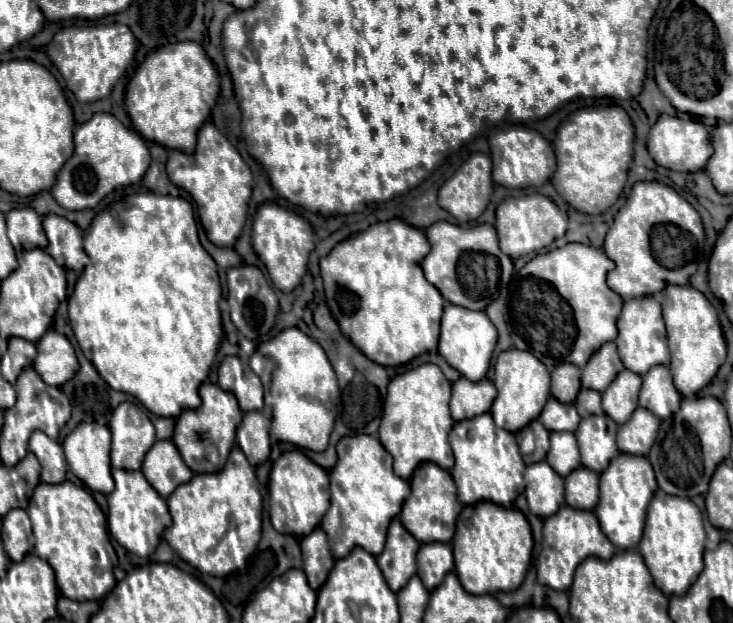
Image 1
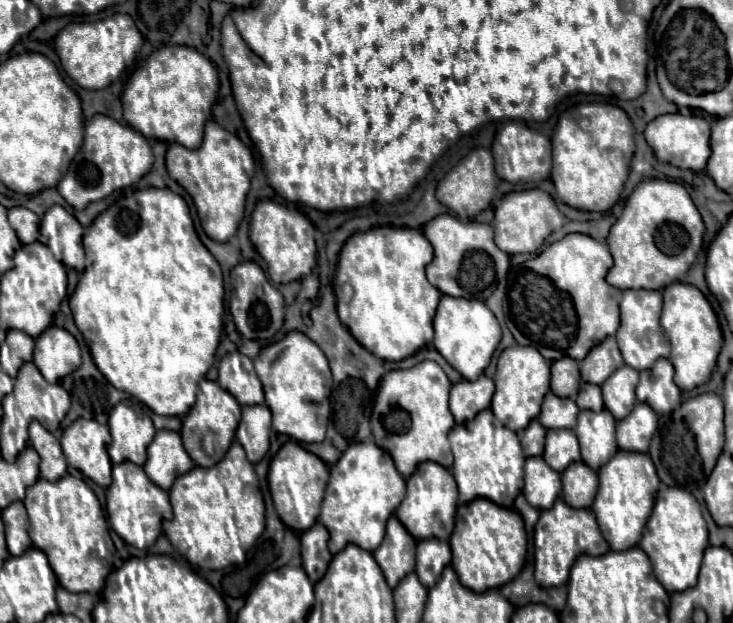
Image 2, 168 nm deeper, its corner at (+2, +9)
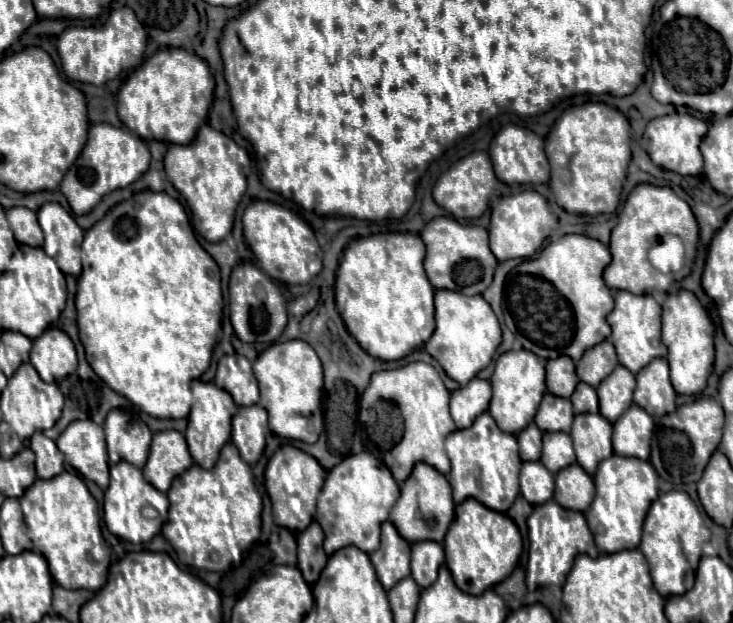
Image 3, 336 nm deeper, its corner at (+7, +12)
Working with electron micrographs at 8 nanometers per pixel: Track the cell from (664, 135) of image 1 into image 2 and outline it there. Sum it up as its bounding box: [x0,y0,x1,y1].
[645,113,711,171]

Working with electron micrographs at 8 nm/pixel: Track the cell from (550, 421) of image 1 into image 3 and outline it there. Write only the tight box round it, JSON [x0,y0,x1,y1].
[534,394,574,432]

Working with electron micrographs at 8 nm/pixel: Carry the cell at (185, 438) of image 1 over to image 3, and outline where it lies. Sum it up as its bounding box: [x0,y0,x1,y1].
[184,380,236,470]

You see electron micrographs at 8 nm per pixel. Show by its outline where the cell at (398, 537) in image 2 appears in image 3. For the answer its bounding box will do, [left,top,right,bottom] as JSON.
[370,522,410,590]

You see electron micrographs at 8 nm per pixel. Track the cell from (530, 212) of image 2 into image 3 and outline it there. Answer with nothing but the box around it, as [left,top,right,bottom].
[488,190,556,262]

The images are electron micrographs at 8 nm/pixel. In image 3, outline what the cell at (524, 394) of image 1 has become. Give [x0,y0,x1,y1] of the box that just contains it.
[488,350,546,434]

